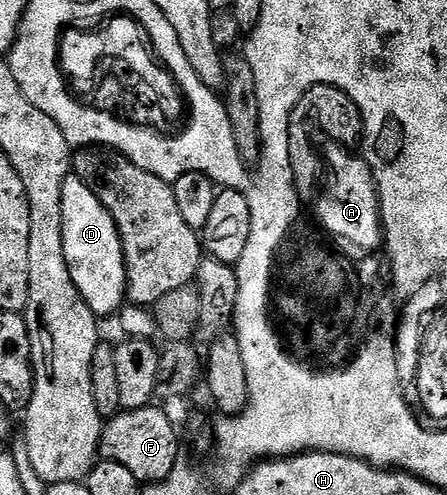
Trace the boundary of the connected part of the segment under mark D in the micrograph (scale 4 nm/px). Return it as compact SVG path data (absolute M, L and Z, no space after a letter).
M71 173L62 185L62 245L70 277L74 277L74 285L78 285L78 293L82 293L86 305L97 317L115 316L125 306L128 293L122 241L106 205Z

